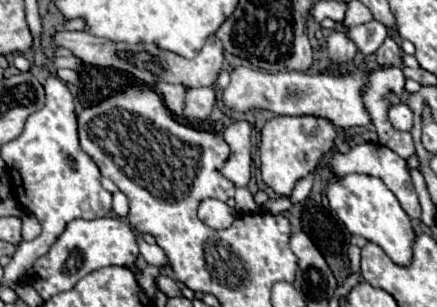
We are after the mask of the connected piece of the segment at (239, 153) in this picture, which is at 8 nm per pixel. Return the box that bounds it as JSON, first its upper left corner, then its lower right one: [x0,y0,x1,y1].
[222,121,252,187]

